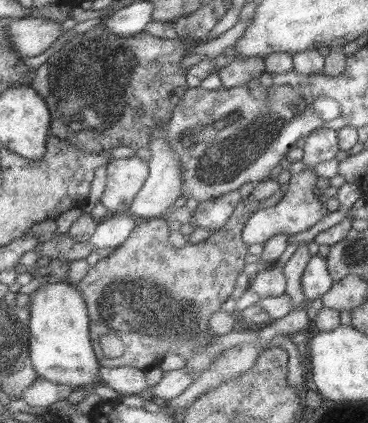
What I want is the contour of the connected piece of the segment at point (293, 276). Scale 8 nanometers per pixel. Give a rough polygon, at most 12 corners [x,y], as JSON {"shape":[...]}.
{"shape":[[298,245],[283,268],[285,296],[292,309],[307,300],[300,290],[300,276],[311,257]]}

